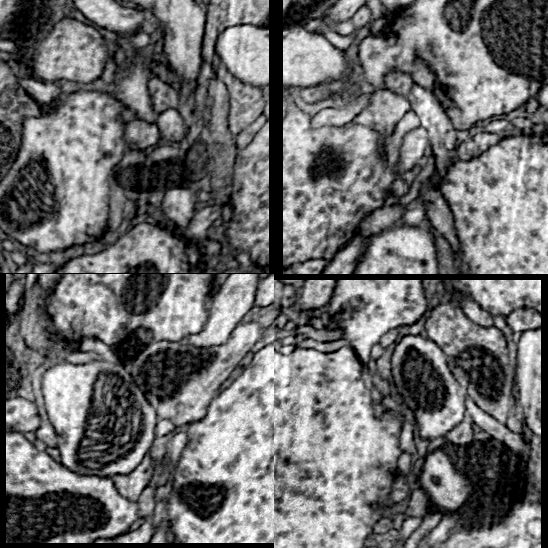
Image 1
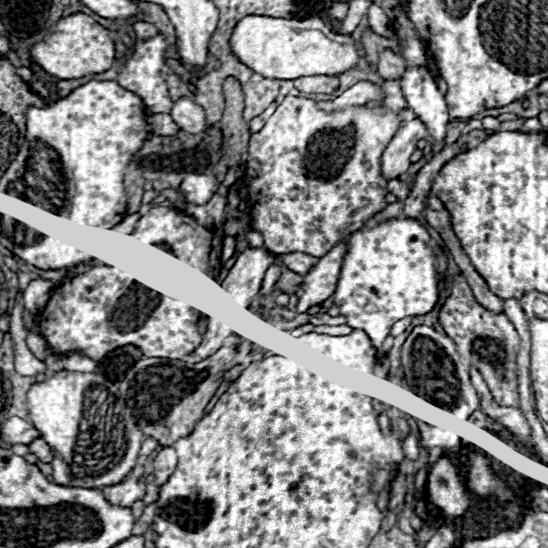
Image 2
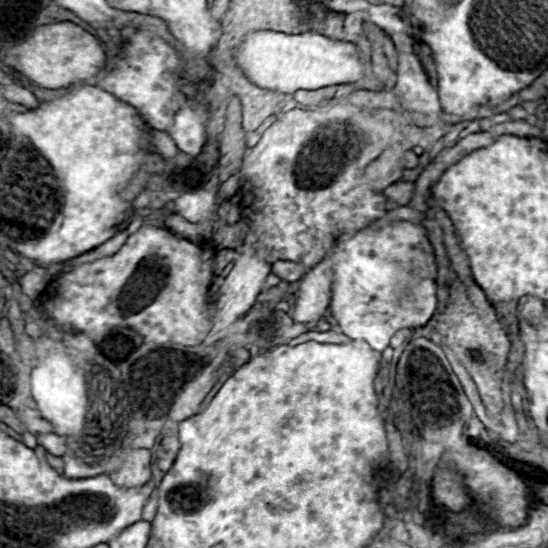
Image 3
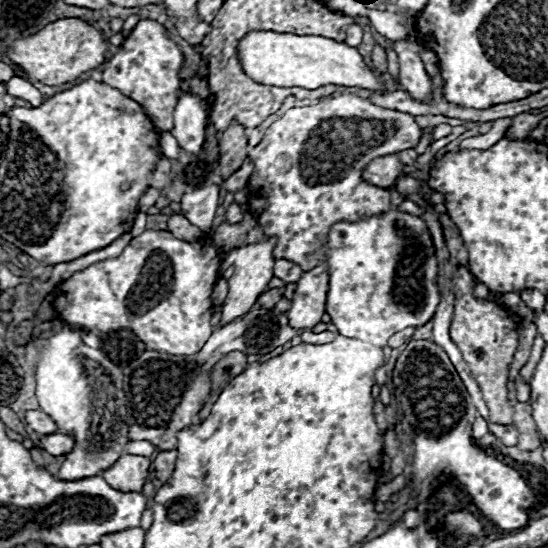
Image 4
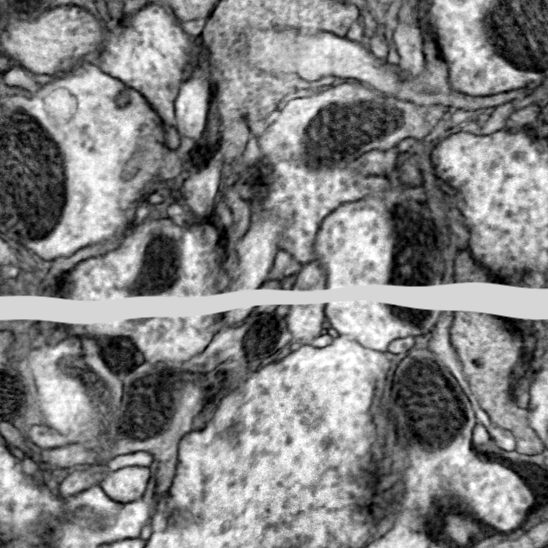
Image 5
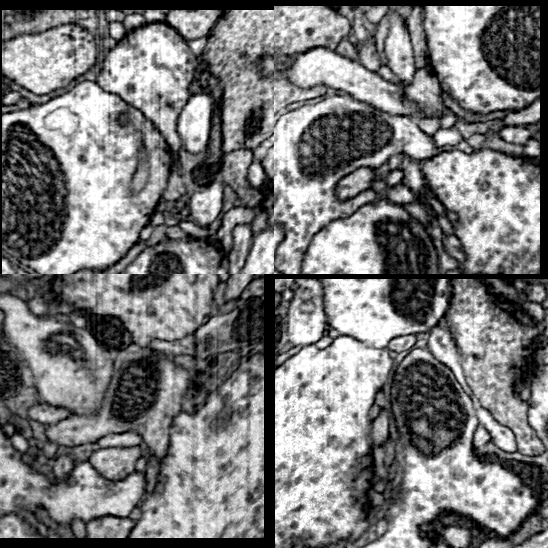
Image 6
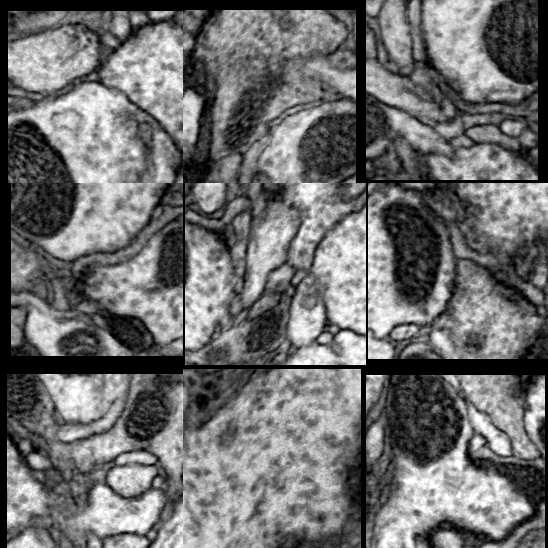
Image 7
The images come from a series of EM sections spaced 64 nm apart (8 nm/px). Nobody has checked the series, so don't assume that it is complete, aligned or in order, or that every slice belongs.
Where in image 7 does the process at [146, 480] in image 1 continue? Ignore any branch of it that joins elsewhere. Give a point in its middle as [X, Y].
[128, 479]

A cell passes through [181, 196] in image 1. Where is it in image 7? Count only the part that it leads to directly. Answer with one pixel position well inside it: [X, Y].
[210, 192]

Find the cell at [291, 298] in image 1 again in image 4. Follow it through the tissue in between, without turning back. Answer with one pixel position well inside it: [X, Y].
[268, 300]

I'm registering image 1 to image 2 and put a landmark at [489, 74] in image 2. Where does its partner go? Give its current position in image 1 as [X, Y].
[494, 81]

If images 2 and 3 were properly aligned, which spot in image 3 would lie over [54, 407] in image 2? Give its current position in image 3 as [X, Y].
[58, 394]

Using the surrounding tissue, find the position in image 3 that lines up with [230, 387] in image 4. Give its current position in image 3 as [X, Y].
[232, 380]

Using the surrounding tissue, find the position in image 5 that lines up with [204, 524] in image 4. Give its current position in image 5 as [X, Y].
[204, 532]

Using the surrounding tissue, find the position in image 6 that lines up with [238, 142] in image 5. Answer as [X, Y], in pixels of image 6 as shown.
[240, 164]

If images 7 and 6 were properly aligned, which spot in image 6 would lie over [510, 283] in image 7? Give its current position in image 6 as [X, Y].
[509, 294]

